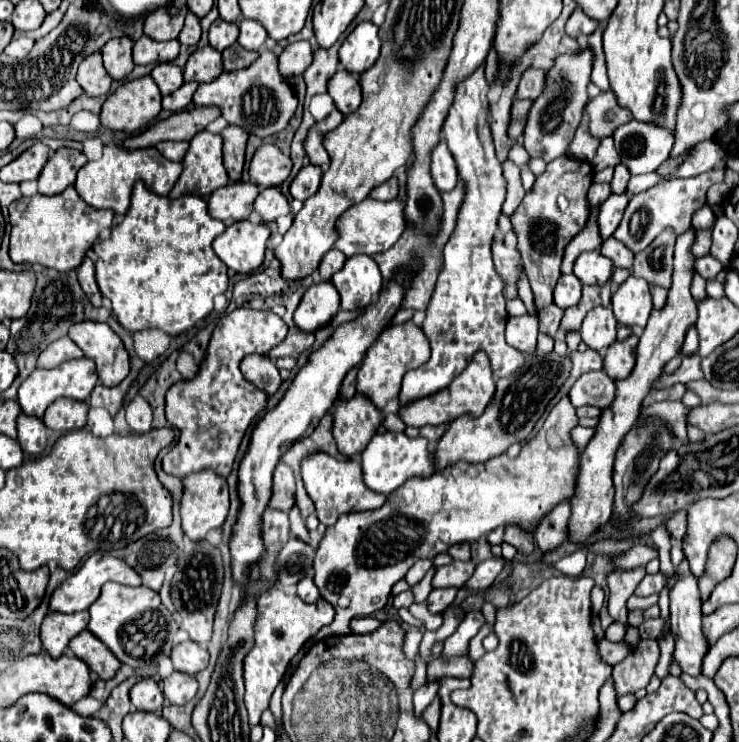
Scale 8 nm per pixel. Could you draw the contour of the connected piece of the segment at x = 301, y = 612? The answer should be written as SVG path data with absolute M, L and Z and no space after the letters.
M269 588L259 596L257 620L255 620L255 646L243 660L245 678L245 706L249 712L249 724L259 724L261 712L269 706L275 686L281 682L291 658L299 648L313 638L323 626L333 622L335 610L327 600L317 600L313 604L303 602L297 594L285 594L279 588Z

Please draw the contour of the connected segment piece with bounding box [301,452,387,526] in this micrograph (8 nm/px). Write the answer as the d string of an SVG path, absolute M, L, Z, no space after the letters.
M319 452L319 454L309 456L309 458L303 460L301 474L303 474L305 490L307 490L309 498L315 504L317 518L325 526L333 526L341 514L381 508L385 504L385 500L387 500L385 496L365 488L365 482L363 482L363 476L361 476L361 460L359 458L351 458L351 460L341 462L341 460L335 460L333 456L325 454L325 452Z

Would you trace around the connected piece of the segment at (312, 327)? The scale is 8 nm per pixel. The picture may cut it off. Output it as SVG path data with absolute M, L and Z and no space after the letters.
M333 282L313 284L301 298L301 304L295 310L295 324L305 332L315 332L321 326L329 324L339 310L339 296L333 288Z

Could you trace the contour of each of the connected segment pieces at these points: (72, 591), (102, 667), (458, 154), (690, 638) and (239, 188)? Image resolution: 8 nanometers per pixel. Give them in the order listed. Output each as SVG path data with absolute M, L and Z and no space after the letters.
M93 554L85 560L85 564L71 576L67 578L53 594L49 600L49 612L61 612L61 614L75 614L81 610L87 610L99 596L101 586L105 582L119 582L125 586L139 586L141 578L137 572L133 572L131 566L125 564L125 560L121 558L113 558L113 556L101 556L101 554Z
M83 630L81 634L77 634L69 642L69 650L79 660L83 660L89 666L89 670L95 672L101 680L111 680L121 666L121 662L113 656L113 652L109 652L109 648L101 644L101 640L93 638L89 630Z
M479 66L471 76L455 86L455 98L443 124L449 150L465 180L465 200L459 210L455 232L445 244L443 270L421 326L431 344L431 358L417 370L409 370L405 374L399 394L401 404L443 390L457 374L465 370L477 350L487 352L495 378L509 376L523 366L521 352L517 352L517 348L509 348L505 342L505 284L501 284L501 276L497 276L491 258L491 242L497 232L507 182L501 162L491 152L493 138L487 124L487 92L489 82L485 80L485 66Z
M687 560L681 562L681 566L677 568L679 574L679 582L675 584L675 588L671 590L671 630L673 630L673 638L675 638L675 652L673 658L679 662L681 670L689 676L699 676L701 674L701 662L703 656L709 650L709 642L701 630L701 594L699 594L699 586L697 586L697 578L691 574Z
M231 182L219 188L209 198L209 214L217 220L247 220L253 212L253 202L259 190L255 182Z

